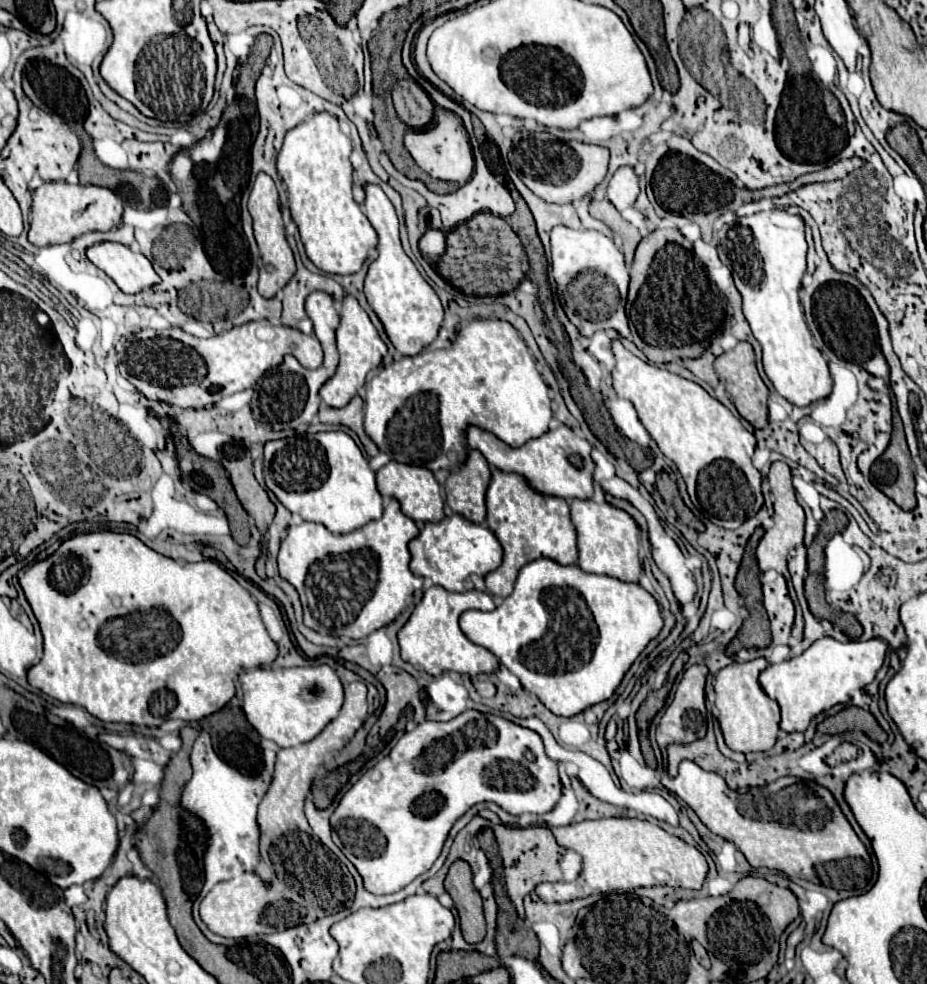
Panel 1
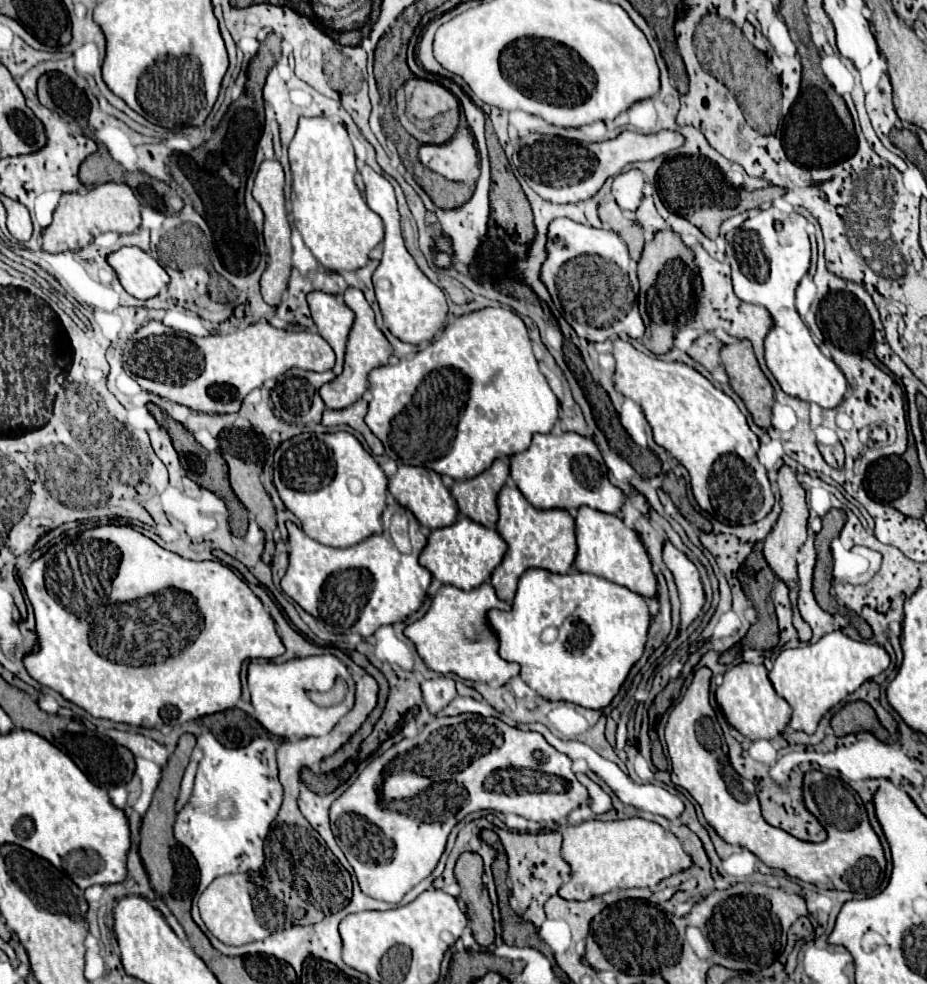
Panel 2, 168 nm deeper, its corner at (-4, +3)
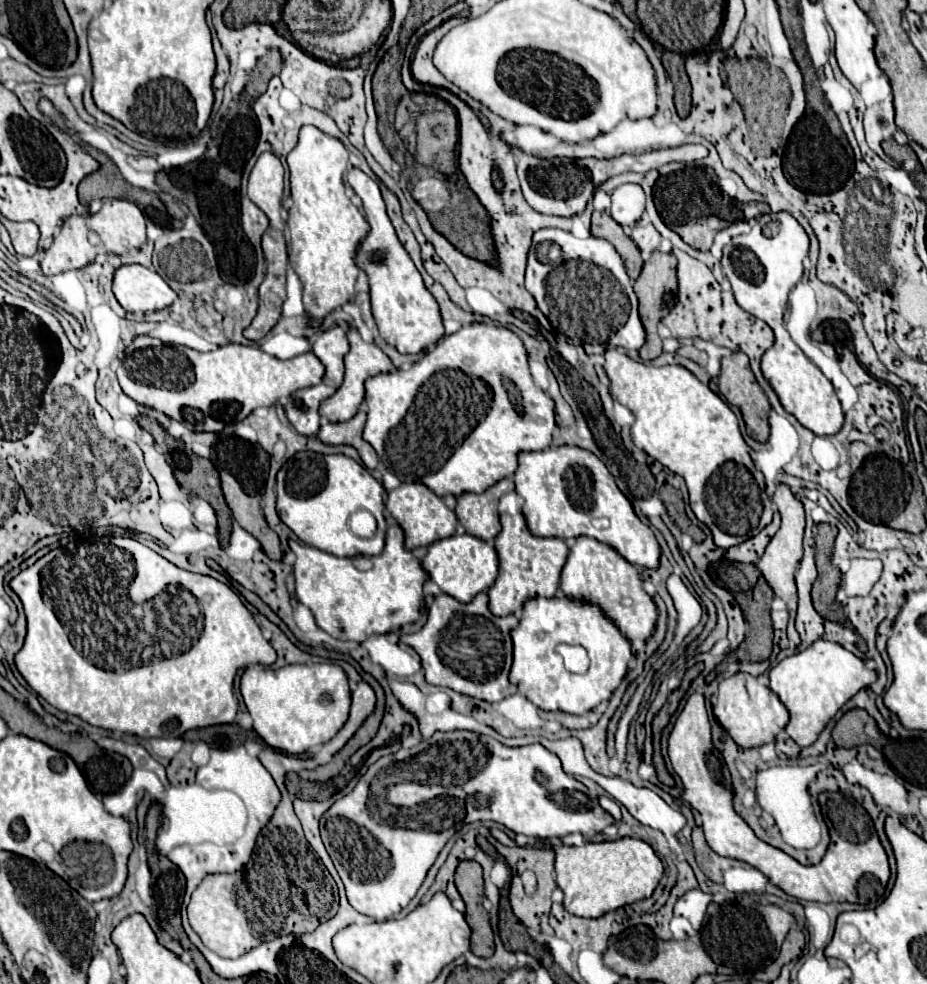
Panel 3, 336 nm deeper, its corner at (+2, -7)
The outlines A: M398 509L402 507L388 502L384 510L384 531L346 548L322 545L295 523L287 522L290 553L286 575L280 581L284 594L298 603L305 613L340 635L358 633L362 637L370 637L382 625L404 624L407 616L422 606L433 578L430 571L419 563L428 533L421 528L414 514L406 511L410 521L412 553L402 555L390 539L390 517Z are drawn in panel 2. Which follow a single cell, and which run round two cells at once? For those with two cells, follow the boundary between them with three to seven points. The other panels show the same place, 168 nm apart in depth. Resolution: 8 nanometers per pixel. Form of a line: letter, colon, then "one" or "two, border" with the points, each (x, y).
A: one

